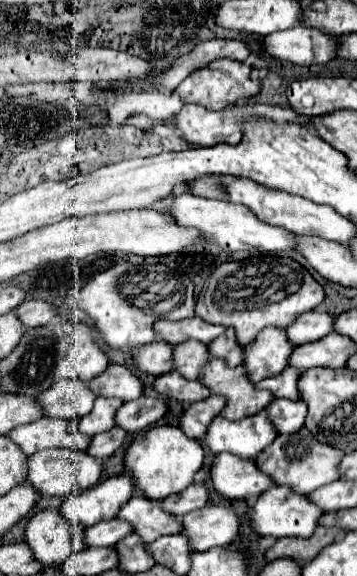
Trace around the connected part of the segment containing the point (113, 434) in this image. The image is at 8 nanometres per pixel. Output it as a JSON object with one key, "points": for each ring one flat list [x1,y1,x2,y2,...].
{"points":[[113,427,109,431,103,431,99,435,95,435,91,439,91,445,87,449,87,453,91,457,97,457,97,459,109,459,115,451,119,451,127,441,127,431,123,431,121,427]]}

